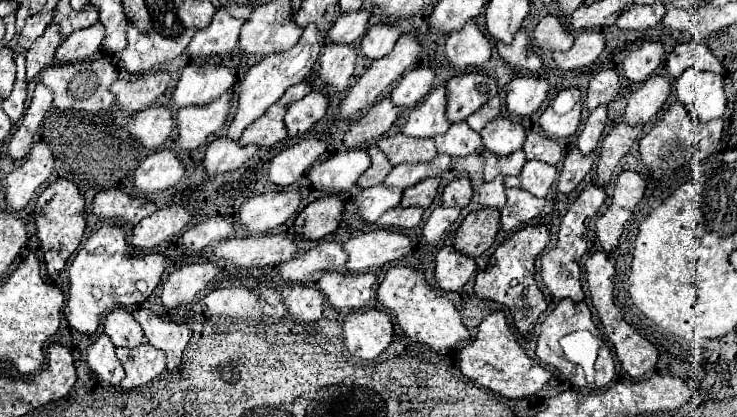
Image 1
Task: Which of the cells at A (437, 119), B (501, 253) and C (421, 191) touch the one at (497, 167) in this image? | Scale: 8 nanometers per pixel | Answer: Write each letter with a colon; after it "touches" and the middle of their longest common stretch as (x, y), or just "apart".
A: apart
B: apart
C: apart

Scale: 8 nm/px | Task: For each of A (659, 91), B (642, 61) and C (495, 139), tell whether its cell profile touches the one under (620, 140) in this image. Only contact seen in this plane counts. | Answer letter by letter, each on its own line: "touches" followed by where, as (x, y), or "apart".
A: touches (630, 124)
B: apart
C: apart

